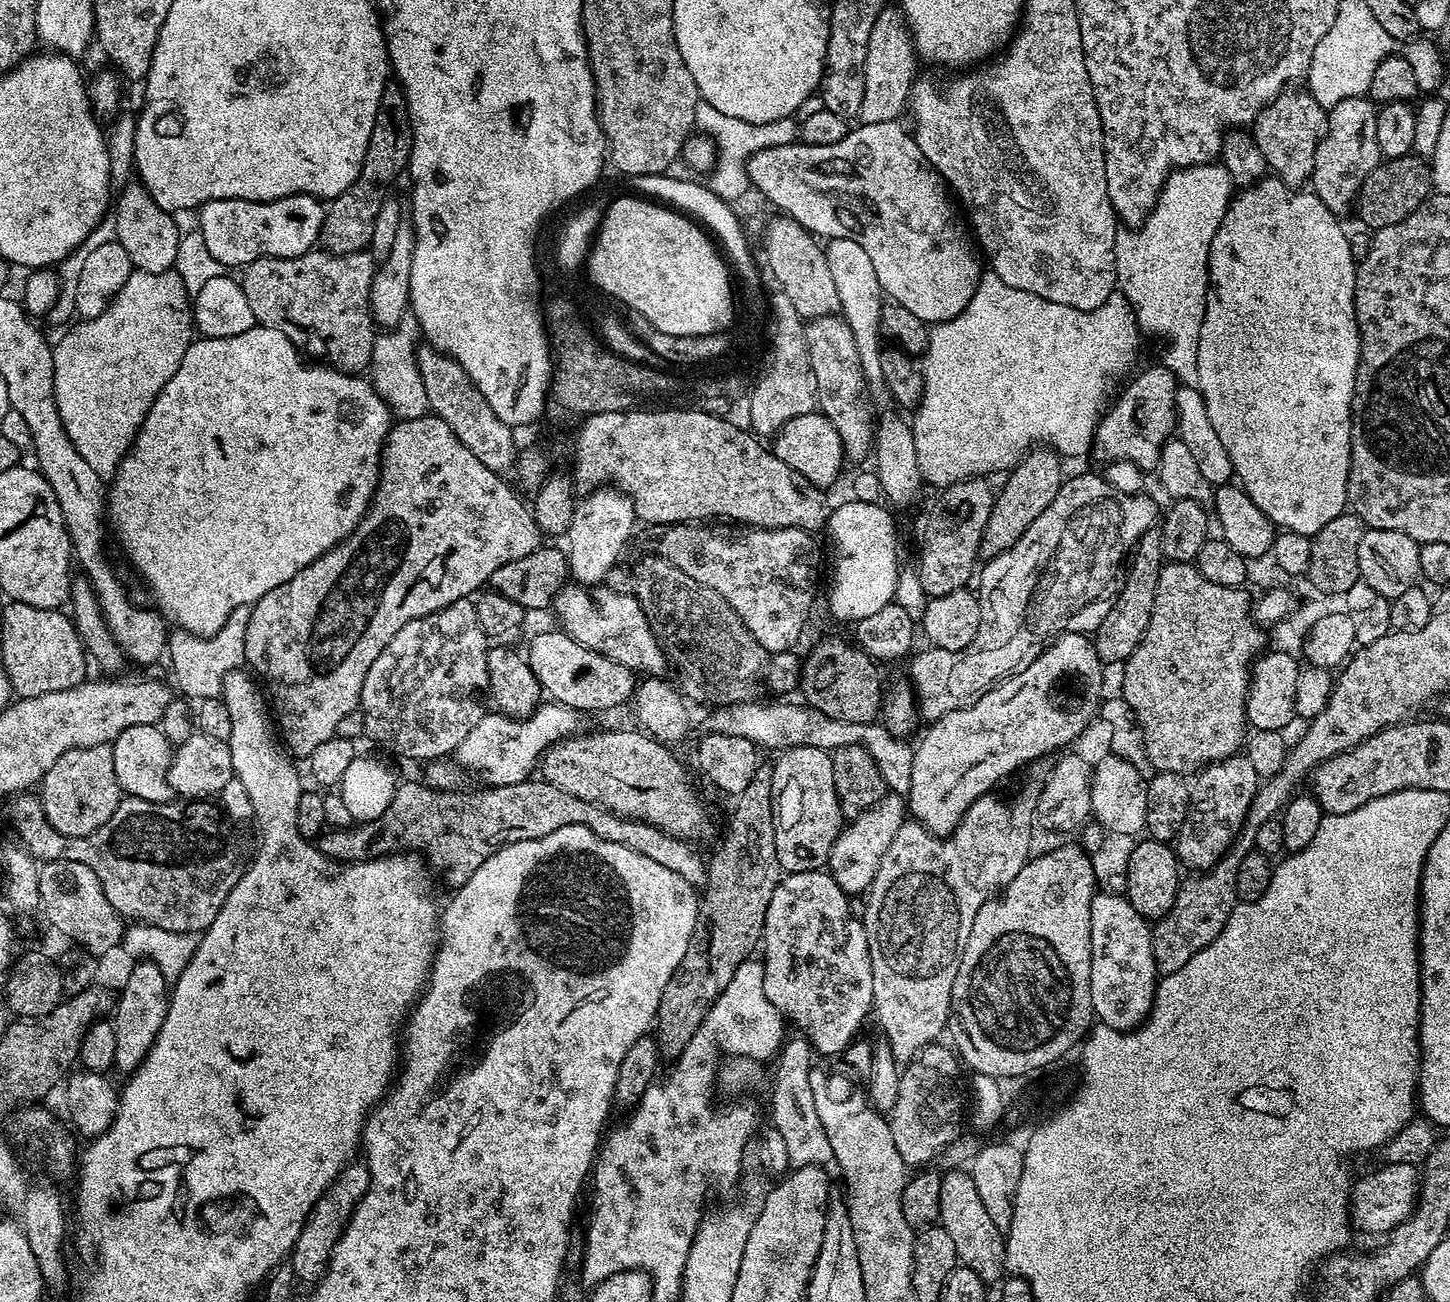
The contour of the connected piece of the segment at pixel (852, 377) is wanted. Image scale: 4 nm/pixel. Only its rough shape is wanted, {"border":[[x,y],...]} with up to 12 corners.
{"border":[[838,314],[805,325],[808,361],[845,457],[874,444],[853,332]]}

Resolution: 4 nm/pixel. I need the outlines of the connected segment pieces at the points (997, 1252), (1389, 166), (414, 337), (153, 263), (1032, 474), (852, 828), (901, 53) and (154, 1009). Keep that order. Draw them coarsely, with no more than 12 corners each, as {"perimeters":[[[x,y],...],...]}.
{"perimeters":[[[967,1171],[941,1175],[939,1227],[957,1261],[992,1282],[1006,1236]],[[1419,155],[1384,160],[1358,212],[1372,230],[1410,218],[1434,192]],[[409,310],[379,333],[369,379],[401,419],[430,408]],[[139,182],[114,200],[133,267],[171,271],[182,228]],[[1055,451],[1030,453],[995,493],[985,561],[1022,538],[1062,483]],[[888,792],[840,831],[828,868],[850,896],[865,893],[906,820]],[[899,7],[883,8],[864,63],[860,124],[900,120],[917,79]],[[151,960],[115,1001],[114,1065],[131,1074],[168,1013],[170,980]]]}

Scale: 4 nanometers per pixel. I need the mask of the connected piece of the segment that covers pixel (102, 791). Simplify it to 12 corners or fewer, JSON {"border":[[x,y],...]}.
{"border":[[111,743],[66,750],[40,781],[54,830],[99,833],[122,799]]}

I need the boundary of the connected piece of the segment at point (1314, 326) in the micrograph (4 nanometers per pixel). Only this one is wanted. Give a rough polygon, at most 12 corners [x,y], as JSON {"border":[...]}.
{"border":[[1311,190],[1237,191],[1196,380],[1243,493],[1348,504],[1357,257]]}

